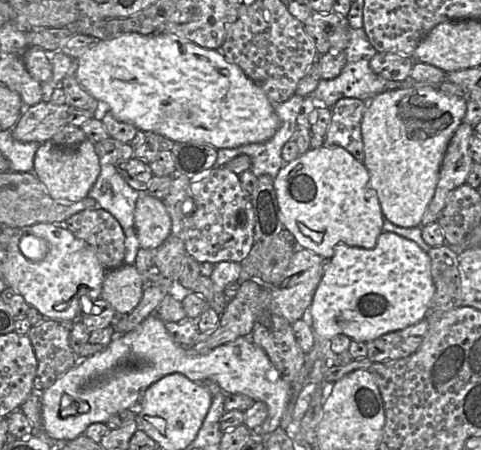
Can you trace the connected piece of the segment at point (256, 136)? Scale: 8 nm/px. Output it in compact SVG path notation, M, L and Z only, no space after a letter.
M164 32L148 35L126 33L108 40L97 40L77 59L74 75L80 85L98 102L103 102L105 104L105 109L110 111L116 119L131 123L139 130L154 132L161 136L168 137L174 142L203 142L212 145L218 150L236 148L247 144L266 142L275 135L280 126L280 119L275 112L274 104L269 100L262 88L249 78L239 66L229 62L218 49L201 47L174 34Z

